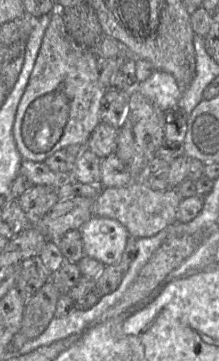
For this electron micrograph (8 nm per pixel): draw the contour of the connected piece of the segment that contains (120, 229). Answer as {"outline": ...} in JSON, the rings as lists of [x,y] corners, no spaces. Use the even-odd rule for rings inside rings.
{"outline":[[[93,216],[79,230],[85,256],[105,266],[118,265],[130,236],[120,222]]]}

